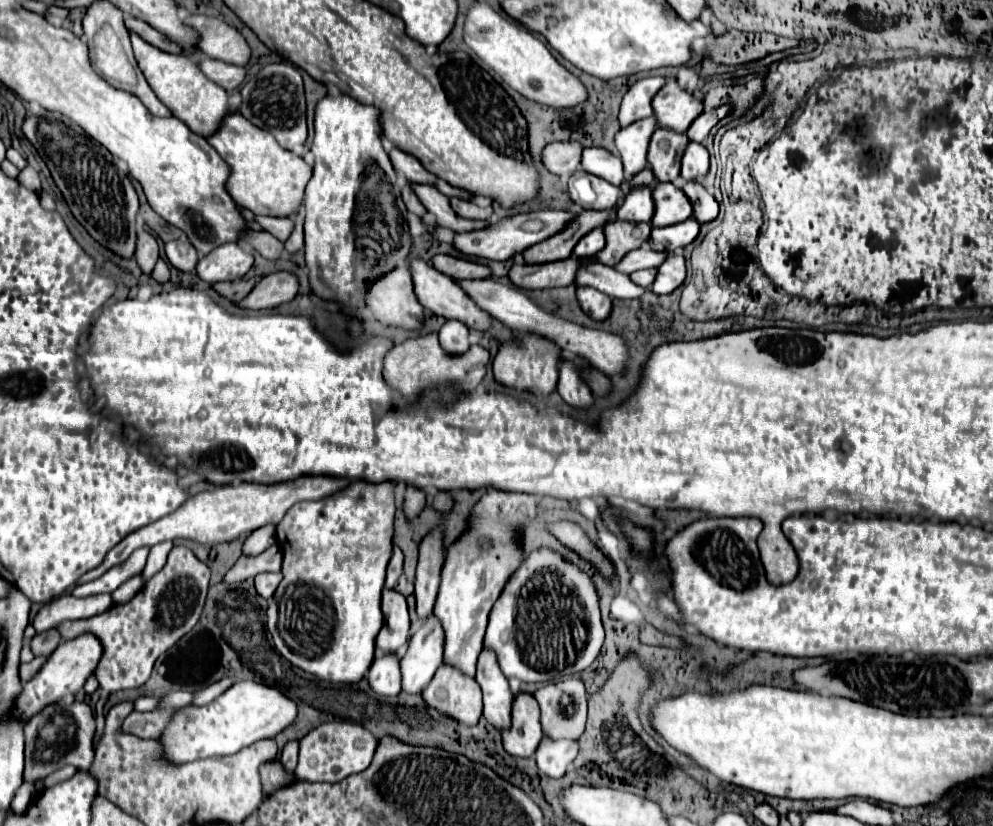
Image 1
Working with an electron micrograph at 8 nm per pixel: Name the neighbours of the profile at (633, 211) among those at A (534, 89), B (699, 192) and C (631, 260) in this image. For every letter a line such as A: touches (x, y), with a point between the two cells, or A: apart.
A: apart
B: apart
C: apart

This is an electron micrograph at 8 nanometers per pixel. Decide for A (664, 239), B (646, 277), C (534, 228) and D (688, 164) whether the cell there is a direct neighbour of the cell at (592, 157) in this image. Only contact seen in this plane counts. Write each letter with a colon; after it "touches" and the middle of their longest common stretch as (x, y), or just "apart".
A: apart
B: apart
C: apart
D: apart

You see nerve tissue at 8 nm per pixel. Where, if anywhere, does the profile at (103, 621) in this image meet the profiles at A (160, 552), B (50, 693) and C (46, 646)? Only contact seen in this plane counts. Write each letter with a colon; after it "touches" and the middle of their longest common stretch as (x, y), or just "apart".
A: touches (163, 565)
B: touches (97, 638)
C: touches (59, 633)

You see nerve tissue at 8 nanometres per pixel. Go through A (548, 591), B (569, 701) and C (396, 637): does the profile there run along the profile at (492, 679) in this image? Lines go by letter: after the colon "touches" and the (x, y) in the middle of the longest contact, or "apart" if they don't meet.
A: touches (497, 660)
B: apart
C: apart

